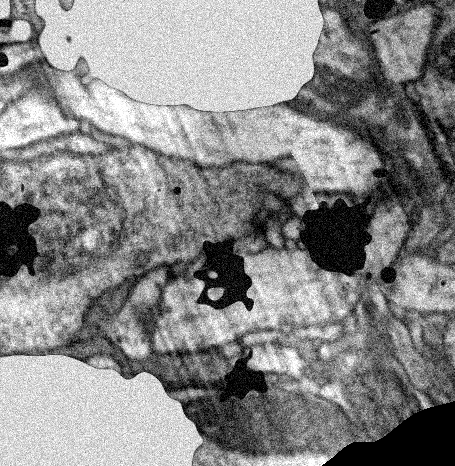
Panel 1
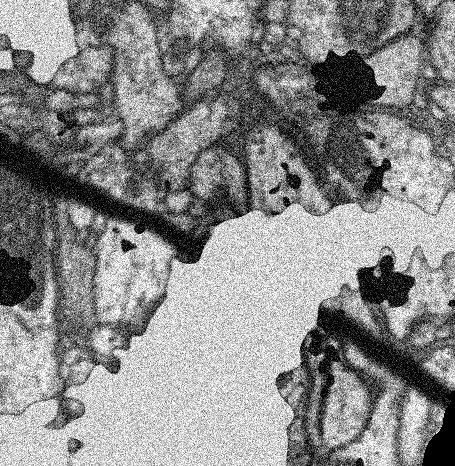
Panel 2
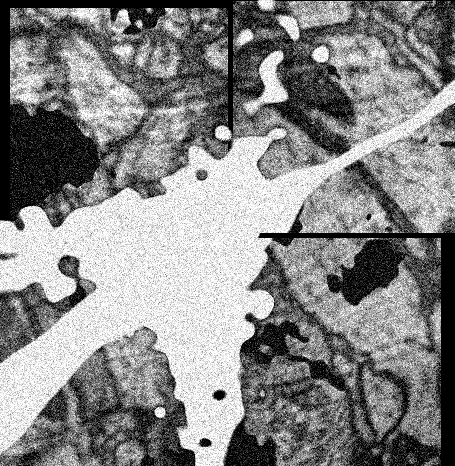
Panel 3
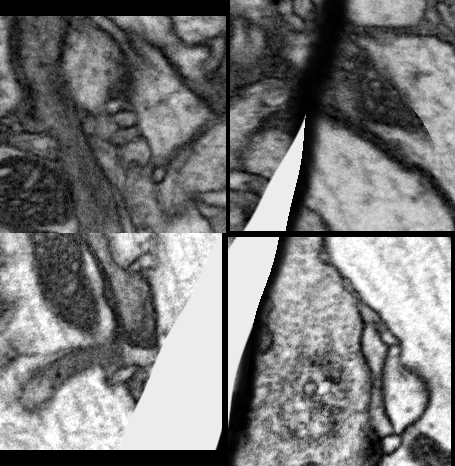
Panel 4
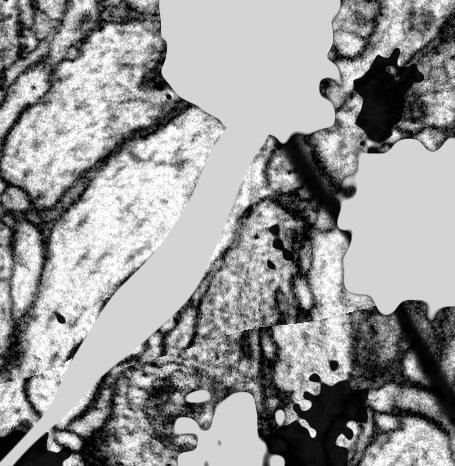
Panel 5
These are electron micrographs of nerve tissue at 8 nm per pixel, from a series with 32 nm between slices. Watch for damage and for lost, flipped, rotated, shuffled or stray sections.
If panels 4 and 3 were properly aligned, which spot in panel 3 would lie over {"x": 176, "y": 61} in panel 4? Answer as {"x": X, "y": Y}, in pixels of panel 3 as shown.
{"x": 111, "y": 55}

